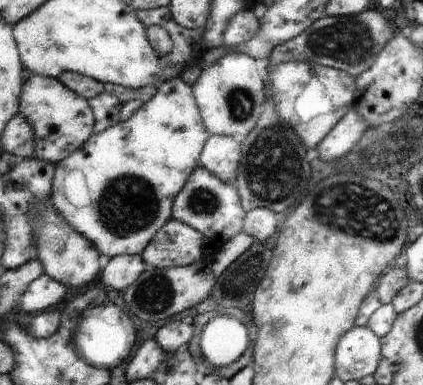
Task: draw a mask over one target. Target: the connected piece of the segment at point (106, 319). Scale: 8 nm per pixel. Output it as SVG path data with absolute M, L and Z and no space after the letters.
M92 307L88 311L82 313L82 321L78 325L78 335L74 337L76 347L78 347L78 355L80 359L88 361L90 365L98 367L98 369L116 369L116 365L120 365L124 359L132 357L132 347L134 347L134 337L136 337L136 325L130 323L130 317L126 317L124 309L118 307Z

